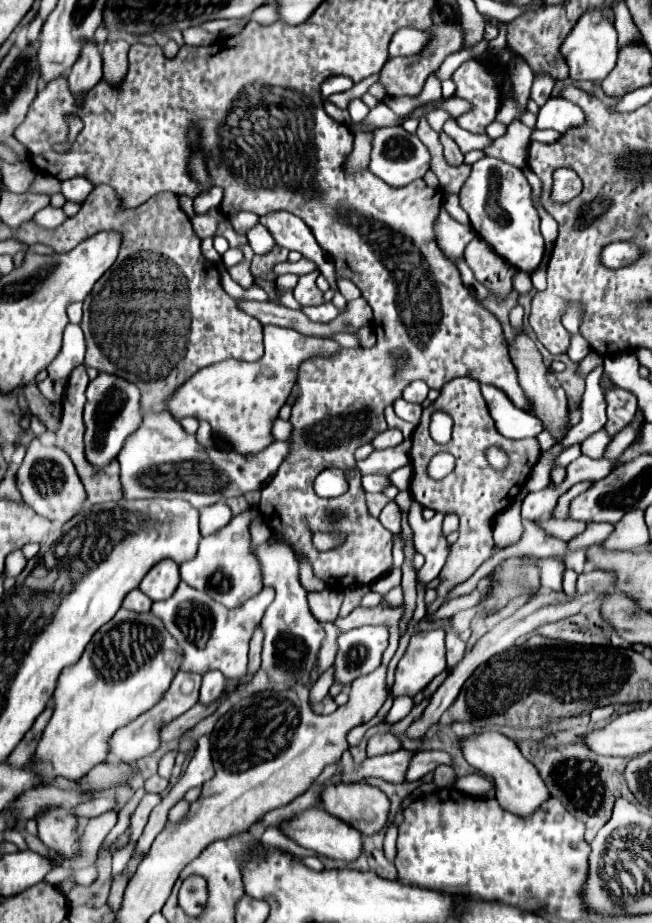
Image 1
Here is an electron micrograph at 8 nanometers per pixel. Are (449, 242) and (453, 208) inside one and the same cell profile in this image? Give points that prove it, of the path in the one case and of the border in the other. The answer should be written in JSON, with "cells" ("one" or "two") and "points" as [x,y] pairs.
{"cells":"two","points":[[442,208],[445,209],[455,220],[457,220],[457,222],[460,222],[461,224],[467,224],[467,226],[471,226]]}

